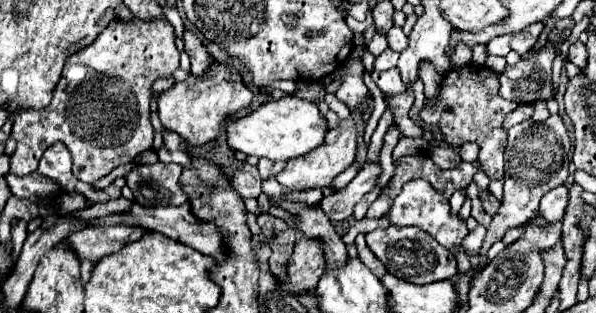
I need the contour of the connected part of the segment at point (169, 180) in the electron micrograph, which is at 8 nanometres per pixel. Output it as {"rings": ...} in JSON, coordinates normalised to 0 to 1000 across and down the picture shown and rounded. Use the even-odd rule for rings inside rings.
{"rings":[[[235,524],[221,550],[211,556],[215,594],[221,601],[228,645],[258,665],[258,658],[279,658],[279,652],[309,652],[315,639],[312,613],[305,613],[302,594],[302,524]]]}

